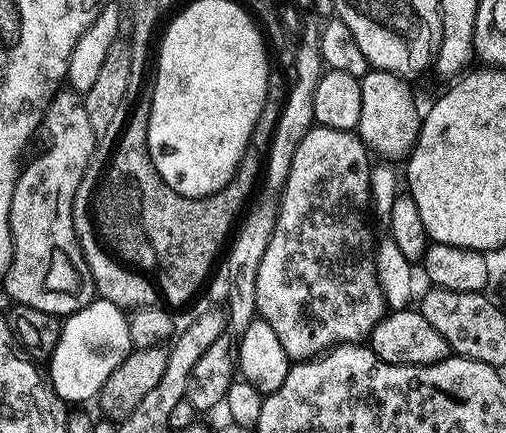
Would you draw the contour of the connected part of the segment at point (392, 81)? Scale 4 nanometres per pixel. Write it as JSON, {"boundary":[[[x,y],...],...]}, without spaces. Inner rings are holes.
{"boundary":[[[374,68],[368,69],[366,76],[361,79],[361,120],[357,133],[368,151],[376,155],[379,153],[383,157],[380,159],[406,159],[419,138],[421,110],[415,107],[415,94],[411,91],[411,85],[408,79]]]}

